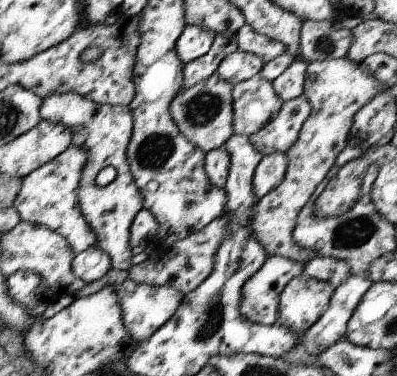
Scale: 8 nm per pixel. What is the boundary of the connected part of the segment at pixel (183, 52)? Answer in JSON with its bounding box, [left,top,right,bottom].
[176,25,217,64]

